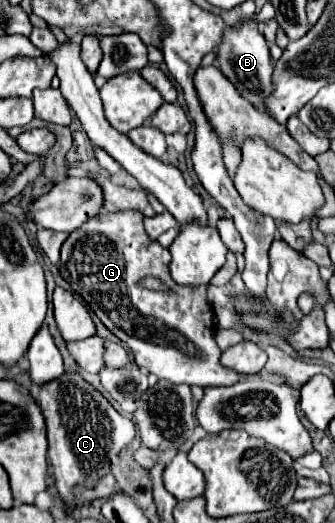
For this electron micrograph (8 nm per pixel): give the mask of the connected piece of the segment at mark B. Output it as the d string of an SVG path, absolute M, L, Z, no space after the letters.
M240 23L236 29L224 31L224 43L216 47L218 53L218 67L224 71L224 75L234 83L234 87L240 91L244 99L248 99L256 109L264 109L264 99L274 91L272 85L272 57L268 43L258 27L252 27L252 23Z

